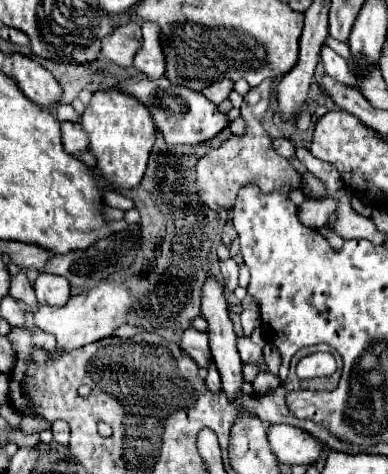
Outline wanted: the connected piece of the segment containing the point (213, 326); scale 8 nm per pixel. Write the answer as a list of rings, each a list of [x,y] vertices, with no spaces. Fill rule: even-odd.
[[[208,274],[208,278],[204,280],[202,286],[202,318],[208,322],[208,336],[210,336],[210,348],[212,348],[212,360],[218,366],[218,372],[222,376],[222,388],[226,390],[226,394],[230,398],[236,398],[236,394],[240,394],[240,384],[242,384],[242,360],[240,354],[236,350],[236,334],[232,330],[232,320],[228,316],[228,304],[226,304],[226,296],[224,296],[224,286],[220,284],[220,280],[214,274]]]

